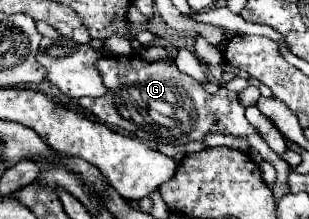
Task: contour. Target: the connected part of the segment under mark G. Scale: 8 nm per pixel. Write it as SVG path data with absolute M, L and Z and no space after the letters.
M137 54L101 58L97 62L97 70L103 78L103 84L109 88L109 92L101 98L81 98L79 106L93 112L93 116L99 118L103 124L119 128L123 130L123 134L145 142L149 148L155 148L161 142L185 146L187 142L203 140L203 136L209 132L243 136L249 140L249 146L259 150L263 160L277 170L277 178L271 186L275 202L279 202L279 196L289 194L289 188L287 188L287 176L291 172L289 164L283 162L267 146L263 136L247 122L245 108L239 104L237 94L225 88L221 88L217 94L209 94L197 80L179 72L173 58L161 60L161 62L171 62L171 64L167 64L167 68L157 68L161 66L157 64L157 60L147 62Z

